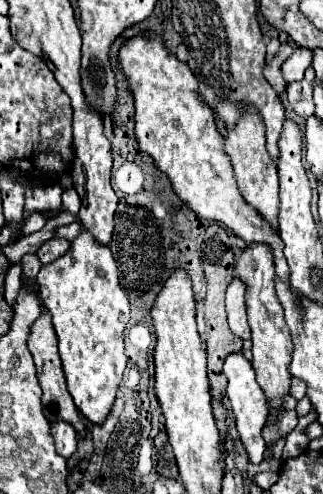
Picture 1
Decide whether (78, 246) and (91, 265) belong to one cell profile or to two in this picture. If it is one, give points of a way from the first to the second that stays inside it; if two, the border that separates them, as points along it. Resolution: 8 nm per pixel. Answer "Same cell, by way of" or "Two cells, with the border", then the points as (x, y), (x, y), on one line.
Same cell, by way of (91, 252)

